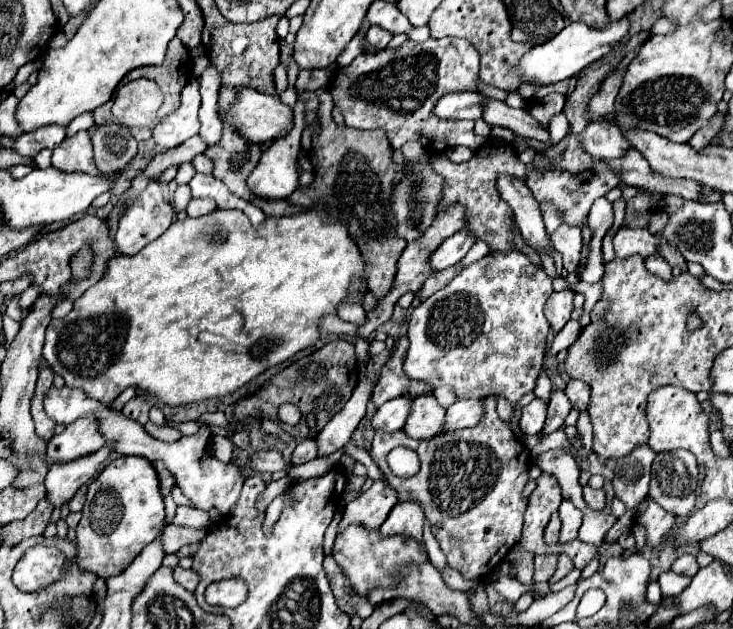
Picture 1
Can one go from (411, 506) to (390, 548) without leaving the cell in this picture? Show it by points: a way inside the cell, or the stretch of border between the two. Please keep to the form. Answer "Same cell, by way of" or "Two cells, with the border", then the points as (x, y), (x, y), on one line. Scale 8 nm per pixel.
Two cells, with the border (378, 531), (382, 538), (395, 535), (403, 536), (414, 539), (420, 546), (424, 547)

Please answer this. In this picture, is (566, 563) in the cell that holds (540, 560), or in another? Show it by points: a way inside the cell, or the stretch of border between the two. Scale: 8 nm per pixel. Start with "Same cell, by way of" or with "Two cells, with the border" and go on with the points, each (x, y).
Two cells, with the border (547, 580), (555, 574), (559, 557)

